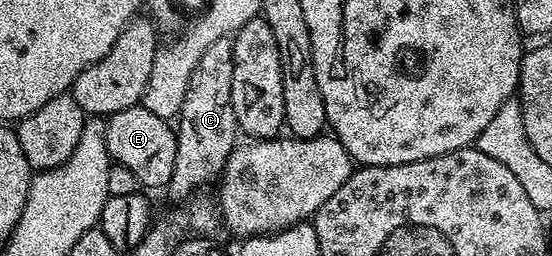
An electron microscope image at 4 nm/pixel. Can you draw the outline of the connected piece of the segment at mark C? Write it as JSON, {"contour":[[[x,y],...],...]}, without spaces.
{"contour":[[[229,37],[218,38],[204,50],[193,69],[181,112],[176,119],[177,150],[172,179],[166,192],[174,198],[192,195],[208,180],[221,173],[234,150],[238,137],[237,122],[232,109],[232,64],[234,45]]]}

